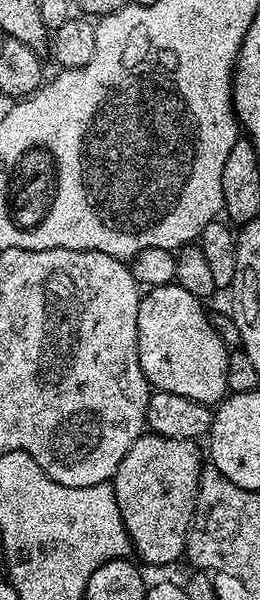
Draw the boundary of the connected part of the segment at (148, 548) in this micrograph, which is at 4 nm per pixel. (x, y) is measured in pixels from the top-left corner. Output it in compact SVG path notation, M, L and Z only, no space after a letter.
M149 431L128 447L128 455L120 459L120 467L114 472L112 484L124 527L130 536L135 554L139 553L150 565L170 565L173 561L182 561L186 552L186 534L190 532L190 523L194 519L194 503L198 500L198 477L202 473L204 457L198 454L199 446L193 441L168 439Z

